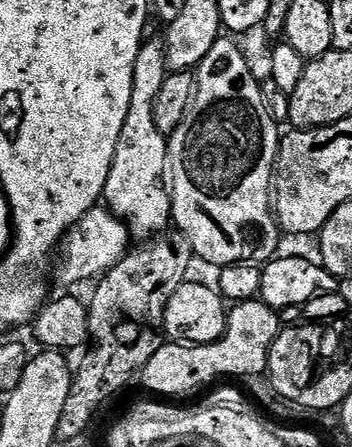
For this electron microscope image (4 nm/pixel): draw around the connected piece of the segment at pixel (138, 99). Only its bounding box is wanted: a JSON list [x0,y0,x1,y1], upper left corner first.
[102,39,172,242]

